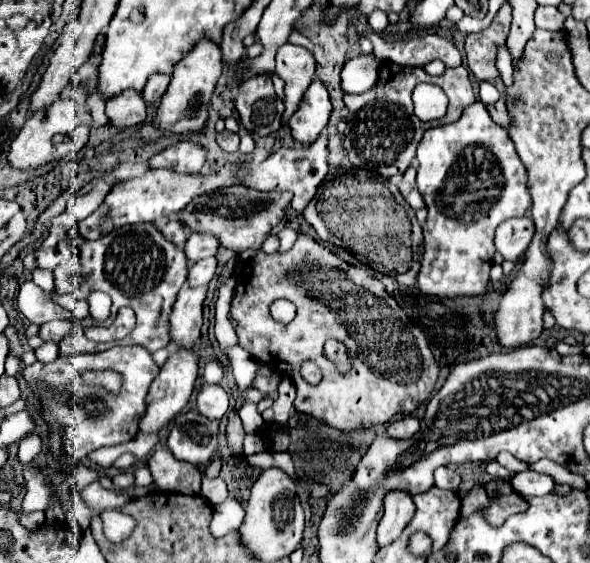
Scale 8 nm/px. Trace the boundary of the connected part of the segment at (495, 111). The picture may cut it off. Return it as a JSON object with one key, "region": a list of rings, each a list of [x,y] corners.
{"region":[[[499,99],[495,105],[491,105],[487,109],[491,111],[489,115],[493,117],[493,121],[499,123],[503,129],[509,129],[513,125],[513,121],[509,121],[509,111],[507,111],[507,105],[505,105],[505,99]]]}

